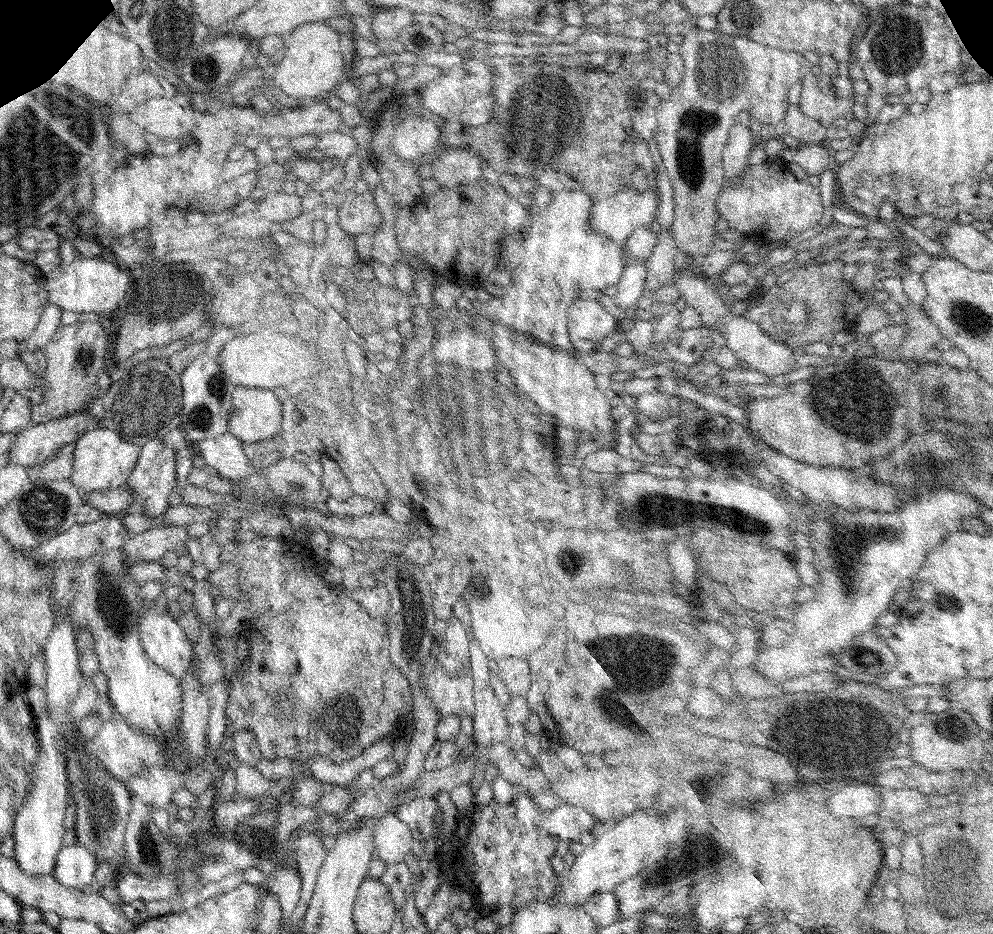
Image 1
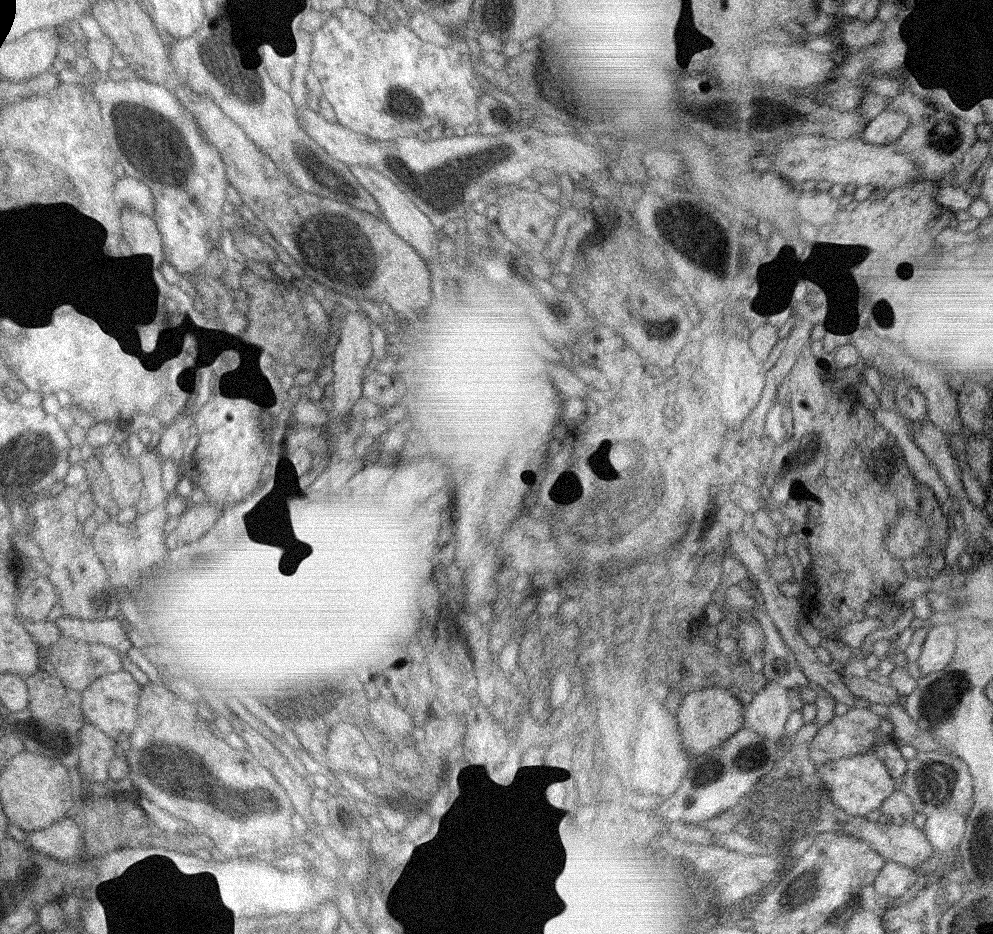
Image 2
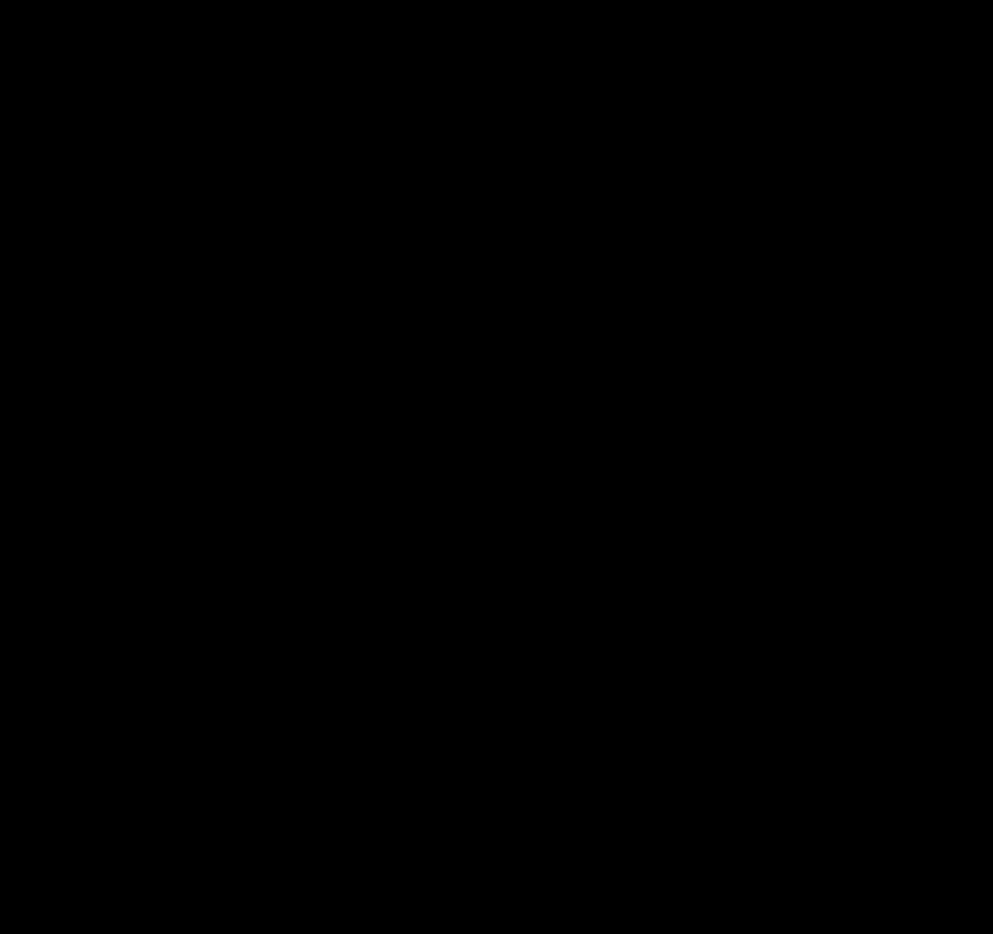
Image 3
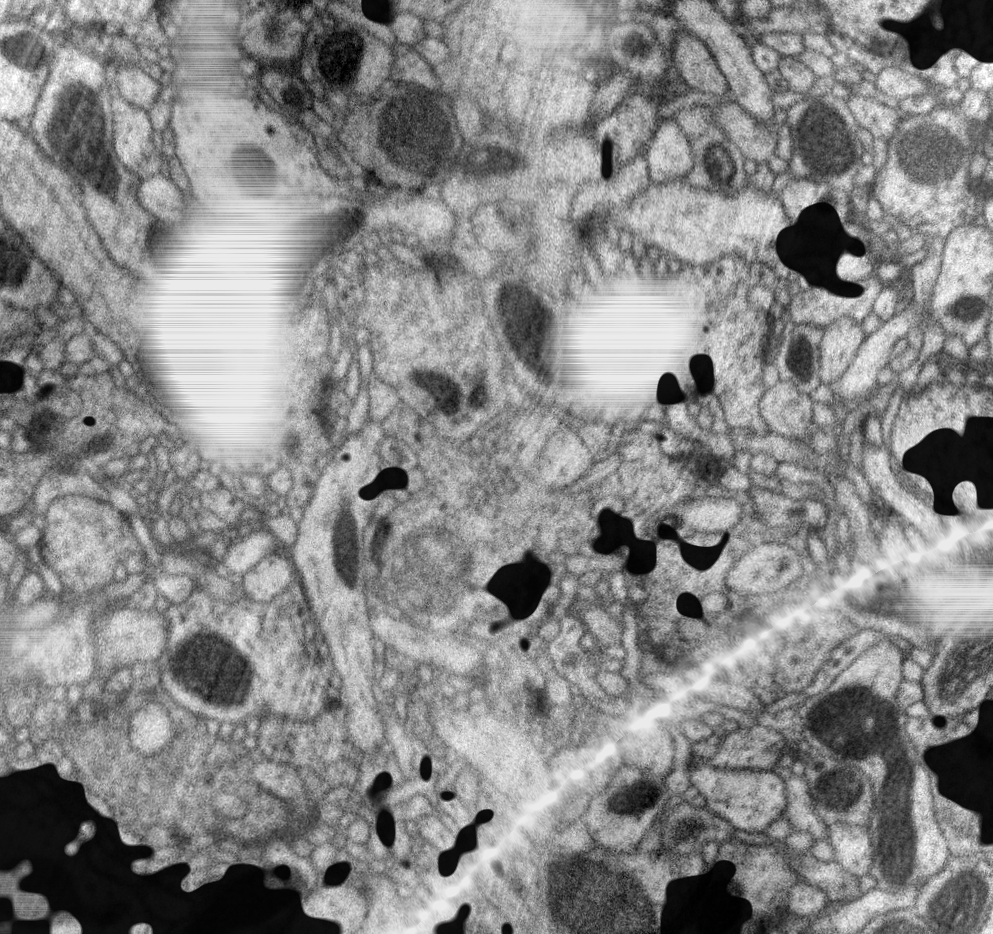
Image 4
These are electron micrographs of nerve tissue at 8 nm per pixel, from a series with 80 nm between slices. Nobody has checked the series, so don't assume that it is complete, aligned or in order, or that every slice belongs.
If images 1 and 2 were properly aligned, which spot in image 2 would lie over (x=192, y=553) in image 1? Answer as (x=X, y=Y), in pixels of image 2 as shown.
(x=871, y=669)

